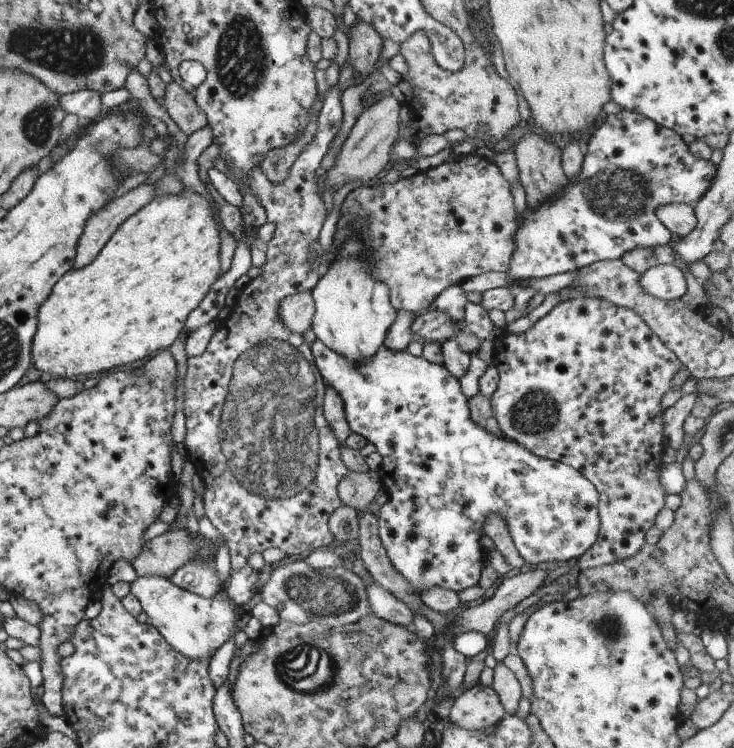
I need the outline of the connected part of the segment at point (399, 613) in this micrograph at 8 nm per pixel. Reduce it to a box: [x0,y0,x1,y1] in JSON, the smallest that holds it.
[364,582,412,627]

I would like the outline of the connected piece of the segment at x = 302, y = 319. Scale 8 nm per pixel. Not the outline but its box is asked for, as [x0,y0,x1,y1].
[277,291,314,335]

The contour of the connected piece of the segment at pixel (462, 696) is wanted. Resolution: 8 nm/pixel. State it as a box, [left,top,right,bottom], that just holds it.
[447,684,503,732]

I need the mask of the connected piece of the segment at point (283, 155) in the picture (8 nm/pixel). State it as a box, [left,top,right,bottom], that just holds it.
[258,115,317,184]

